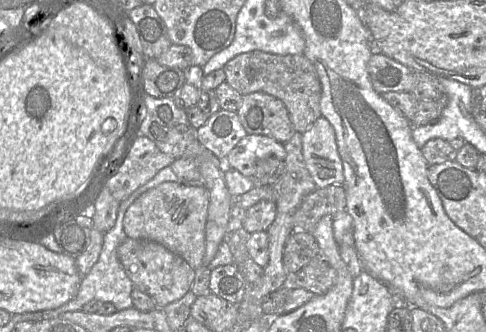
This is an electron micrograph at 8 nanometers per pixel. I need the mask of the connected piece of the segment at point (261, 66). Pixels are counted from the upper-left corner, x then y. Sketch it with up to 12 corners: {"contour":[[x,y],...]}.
{"contour":[[242,53],[223,67],[242,96],[286,106],[296,132],[321,115],[321,84],[303,54]]}

